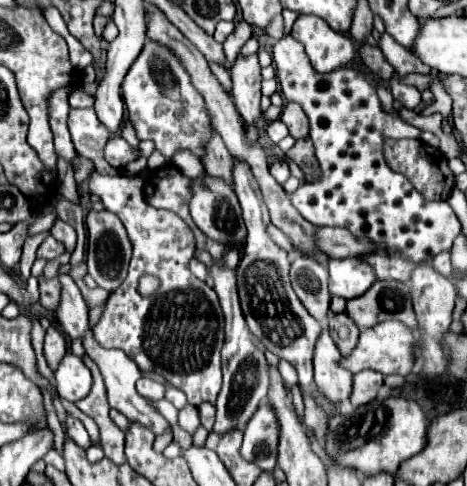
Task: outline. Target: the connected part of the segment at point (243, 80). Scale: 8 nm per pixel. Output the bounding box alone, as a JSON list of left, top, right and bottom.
[232,56,262,126]

